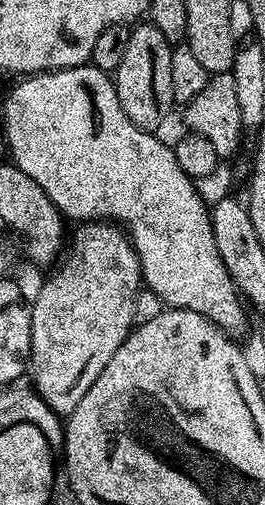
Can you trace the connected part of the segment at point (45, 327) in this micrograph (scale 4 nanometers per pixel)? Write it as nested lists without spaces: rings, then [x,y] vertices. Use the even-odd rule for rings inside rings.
[[[84,222],[79,225],[80,228],[76,232],[76,241],[72,244],[72,261],[61,270],[60,276],[53,278],[49,284],[44,284],[40,288],[40,293],[36,296],[36,301],[31,301],[30,311],[32,313],[32,351],[30,353],[30,374],[34,383],[37,394],[44,400],[46,406],[56,416],[60,418],[68,417],[72,411],[78,406],[78,402],[82,402],[82,394],[86,394],[86,390],[90,390],[90,386],[94,386],[94,382],[98,378],[98,374],[102,374],[102,370],[106,370],[106,362],[110,362],[110,358],[114,358],[114,350],[118,350],[118,346],[122,346],[124,337],[130,331],[130,323],[128,324],[128,299],[136,292],[136,287],[141,287],[142,277],[140,275],[140,260],[133,251],[131,241],[116,226],[111,226],[106,222]]]

